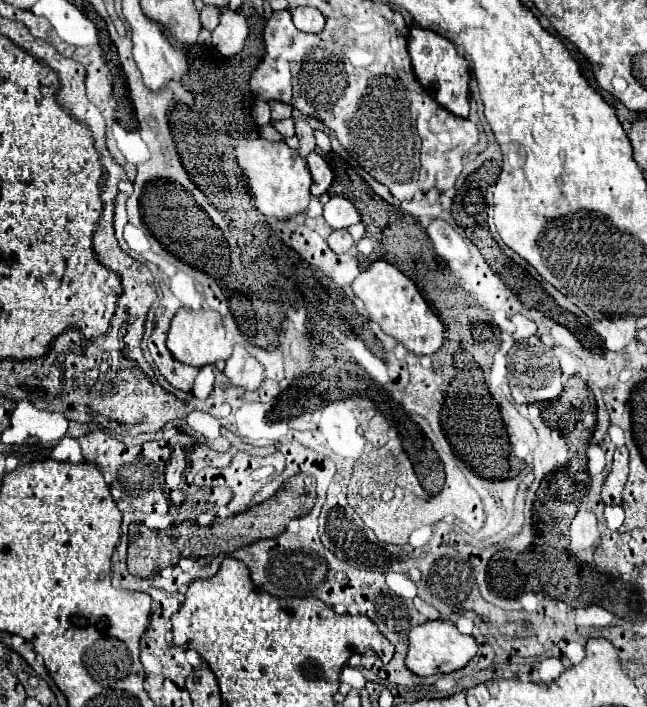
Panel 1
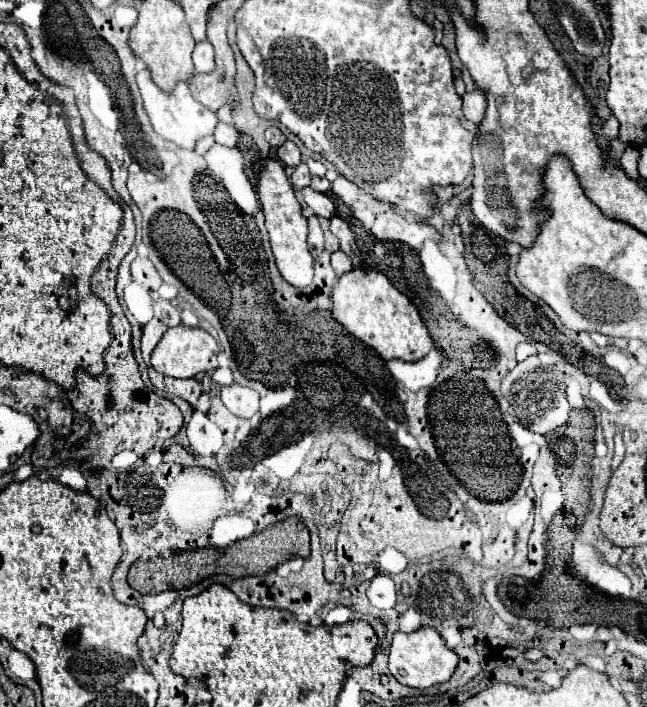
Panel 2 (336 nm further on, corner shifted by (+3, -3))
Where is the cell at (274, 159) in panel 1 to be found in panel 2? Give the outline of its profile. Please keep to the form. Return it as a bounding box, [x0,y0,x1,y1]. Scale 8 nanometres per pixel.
[258,158,314,288]

